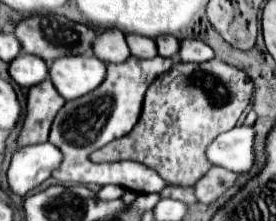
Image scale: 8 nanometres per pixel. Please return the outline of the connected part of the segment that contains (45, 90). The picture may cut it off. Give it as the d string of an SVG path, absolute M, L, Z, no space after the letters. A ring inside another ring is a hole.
M46 79L40 85L34 85L28 93L28 105L26 105L26 119L24 127L18 137L18 145L34 145L48 141L50 125L56 117L56 113L64 107L62 95L54 89L52 81Z

